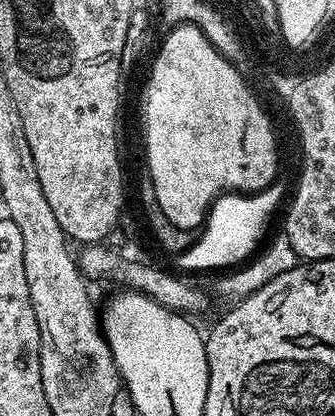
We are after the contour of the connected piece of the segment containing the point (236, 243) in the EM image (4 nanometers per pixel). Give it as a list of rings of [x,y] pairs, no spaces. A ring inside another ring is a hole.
[[[282,182],[263,195],[249,193],[249,187],[239,187],[235,191],[216,194],[205,214],[203,230],[200,232],[202,235],[198,234],[193,246],[187,248],[182,255],[176,256],[175,263],[186,267],[189,271],[209,271],[212,267],[229,269],[248,260],[258,250],[257,242],[261,238],[262,240],[266,238],[265,226],[268,225],[273,210],[280,205],[281,197],[286,194],[286,191],[286,184]]]

